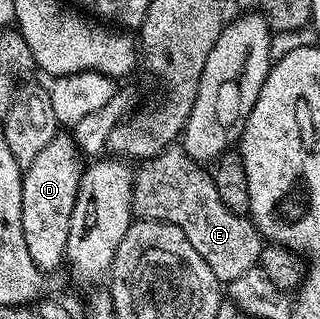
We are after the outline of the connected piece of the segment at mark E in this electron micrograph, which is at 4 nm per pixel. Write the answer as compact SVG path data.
M176 144L152 158L143 159L135 167L132 212L140 220L180 226L190 244L194 244L194 252L206 260L210 272L214 272L221 284L233 282L237 276L242 276L242 272L257 265L266 245L251 217L230 212L218 197L211 173L203 165L193 162Z

